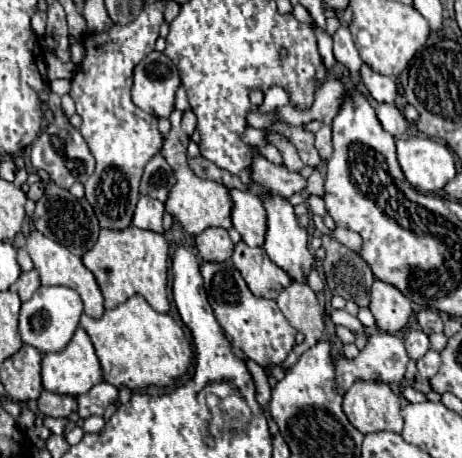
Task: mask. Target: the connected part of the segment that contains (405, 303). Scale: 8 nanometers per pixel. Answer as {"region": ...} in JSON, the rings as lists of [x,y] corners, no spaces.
{"region":[[[374,278],[370,288],[370,306],[376,324],[384,332],[398,332],[412,314],[412,302],[392,284]]]}

